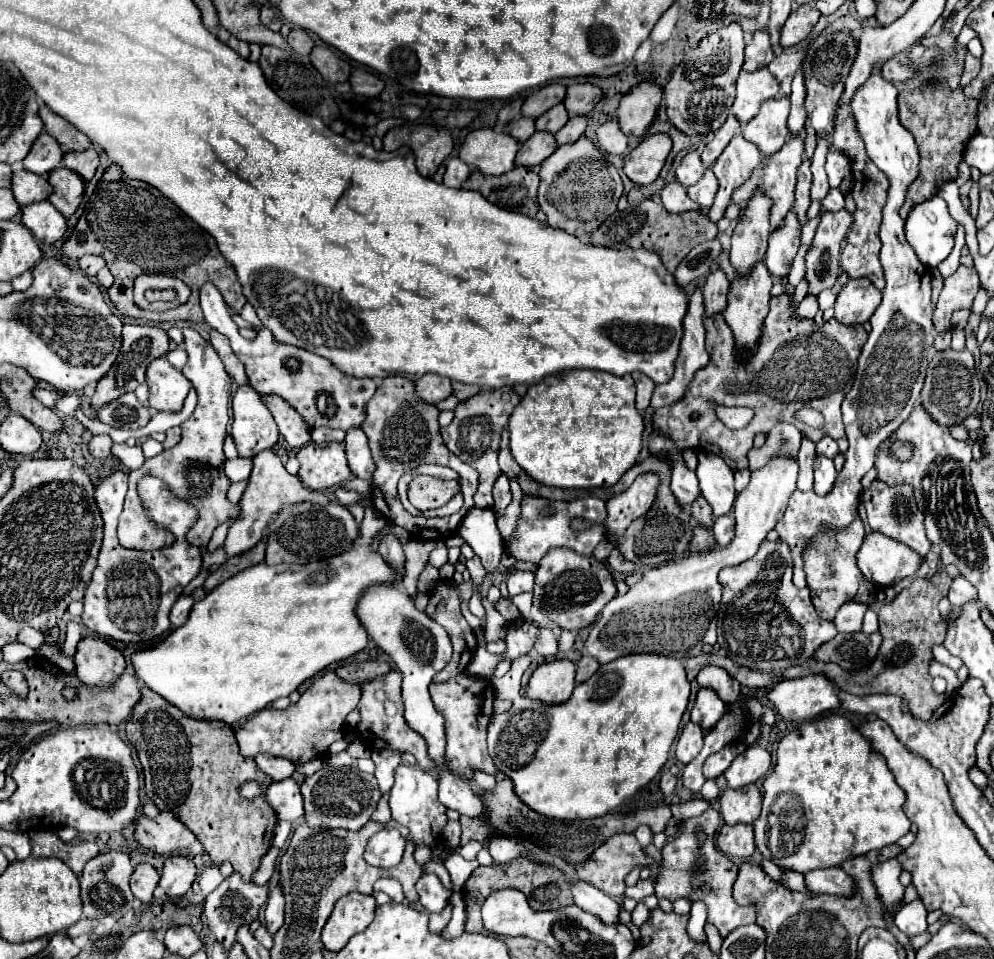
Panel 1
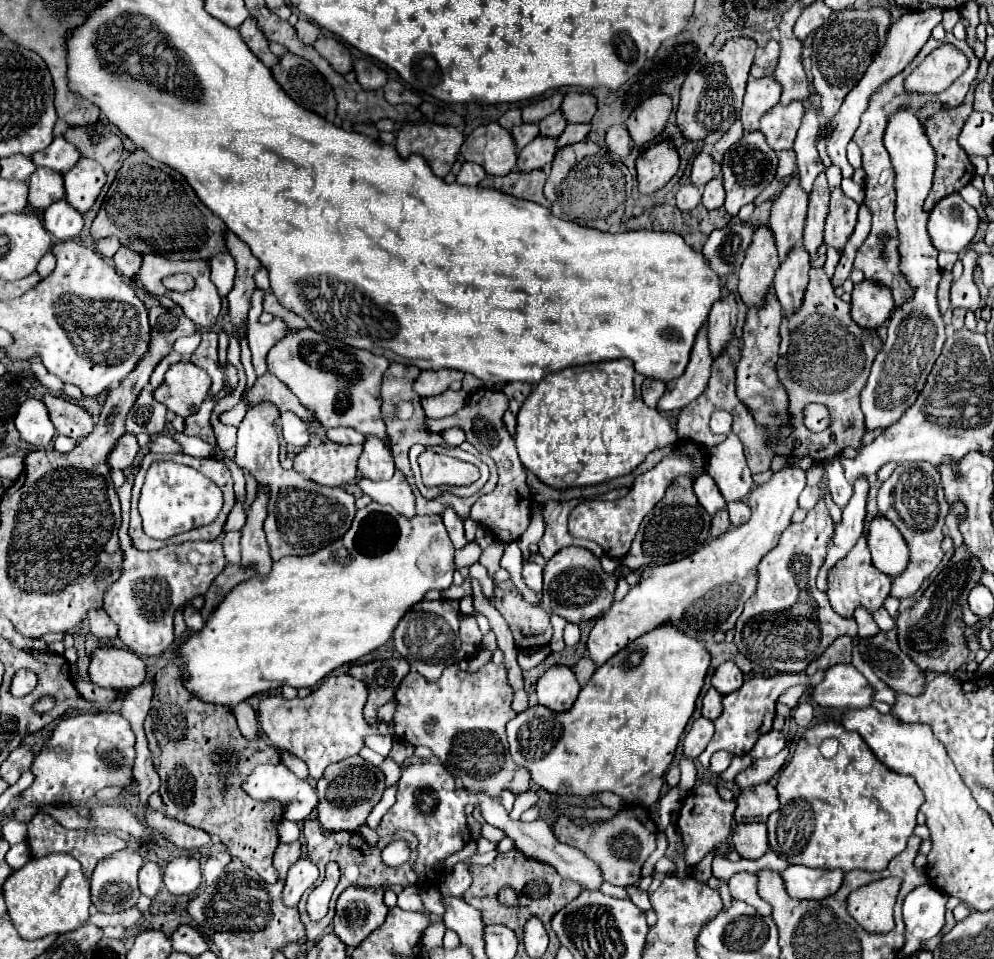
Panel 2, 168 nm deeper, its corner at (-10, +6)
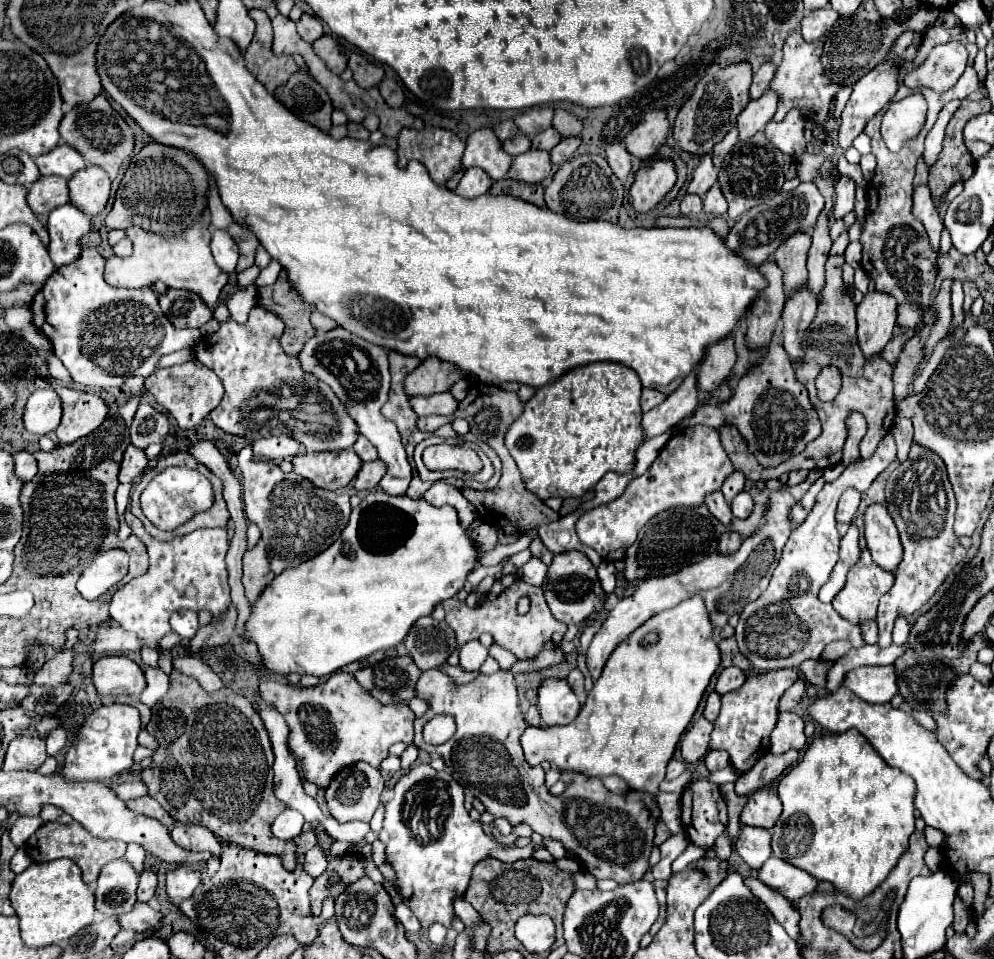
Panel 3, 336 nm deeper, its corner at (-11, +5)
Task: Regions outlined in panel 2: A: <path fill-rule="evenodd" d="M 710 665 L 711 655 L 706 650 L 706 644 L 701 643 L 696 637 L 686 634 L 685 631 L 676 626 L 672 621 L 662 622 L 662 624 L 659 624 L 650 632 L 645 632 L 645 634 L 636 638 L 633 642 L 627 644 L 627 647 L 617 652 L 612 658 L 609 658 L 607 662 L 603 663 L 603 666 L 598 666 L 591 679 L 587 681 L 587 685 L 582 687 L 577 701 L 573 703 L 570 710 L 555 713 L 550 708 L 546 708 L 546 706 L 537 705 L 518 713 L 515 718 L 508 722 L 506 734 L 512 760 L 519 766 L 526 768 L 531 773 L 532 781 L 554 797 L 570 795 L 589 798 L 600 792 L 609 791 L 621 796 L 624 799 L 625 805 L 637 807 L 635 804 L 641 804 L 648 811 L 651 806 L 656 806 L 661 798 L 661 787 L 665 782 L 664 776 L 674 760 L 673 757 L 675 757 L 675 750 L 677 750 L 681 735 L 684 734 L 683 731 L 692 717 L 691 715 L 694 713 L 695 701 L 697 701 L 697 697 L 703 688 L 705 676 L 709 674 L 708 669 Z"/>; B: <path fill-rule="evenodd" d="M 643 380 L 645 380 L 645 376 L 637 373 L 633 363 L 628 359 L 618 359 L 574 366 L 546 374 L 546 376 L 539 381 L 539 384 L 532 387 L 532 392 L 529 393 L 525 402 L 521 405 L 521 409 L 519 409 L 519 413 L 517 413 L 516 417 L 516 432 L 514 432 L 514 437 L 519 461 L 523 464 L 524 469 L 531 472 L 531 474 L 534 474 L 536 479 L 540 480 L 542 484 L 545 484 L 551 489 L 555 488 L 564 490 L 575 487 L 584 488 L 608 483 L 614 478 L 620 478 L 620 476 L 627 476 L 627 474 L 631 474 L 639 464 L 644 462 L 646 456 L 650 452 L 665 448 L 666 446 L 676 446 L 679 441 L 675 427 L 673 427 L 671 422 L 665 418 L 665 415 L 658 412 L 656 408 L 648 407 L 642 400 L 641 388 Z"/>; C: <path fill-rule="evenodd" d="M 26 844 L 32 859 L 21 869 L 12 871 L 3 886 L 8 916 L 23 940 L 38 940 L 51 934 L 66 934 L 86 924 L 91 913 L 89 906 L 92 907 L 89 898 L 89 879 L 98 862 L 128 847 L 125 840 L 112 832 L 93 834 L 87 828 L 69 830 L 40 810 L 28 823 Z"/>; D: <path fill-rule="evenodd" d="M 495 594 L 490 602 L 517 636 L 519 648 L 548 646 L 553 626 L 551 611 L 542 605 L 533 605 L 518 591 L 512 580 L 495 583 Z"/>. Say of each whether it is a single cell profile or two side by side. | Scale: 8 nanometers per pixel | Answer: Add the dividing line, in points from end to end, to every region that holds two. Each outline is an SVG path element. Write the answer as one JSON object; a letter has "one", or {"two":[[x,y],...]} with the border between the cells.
{"A":"one","B":"one","C":{"two":[[32,858],[54,852],[69,853],[80,864],[82,873],[88,879]]},"D":"one"}

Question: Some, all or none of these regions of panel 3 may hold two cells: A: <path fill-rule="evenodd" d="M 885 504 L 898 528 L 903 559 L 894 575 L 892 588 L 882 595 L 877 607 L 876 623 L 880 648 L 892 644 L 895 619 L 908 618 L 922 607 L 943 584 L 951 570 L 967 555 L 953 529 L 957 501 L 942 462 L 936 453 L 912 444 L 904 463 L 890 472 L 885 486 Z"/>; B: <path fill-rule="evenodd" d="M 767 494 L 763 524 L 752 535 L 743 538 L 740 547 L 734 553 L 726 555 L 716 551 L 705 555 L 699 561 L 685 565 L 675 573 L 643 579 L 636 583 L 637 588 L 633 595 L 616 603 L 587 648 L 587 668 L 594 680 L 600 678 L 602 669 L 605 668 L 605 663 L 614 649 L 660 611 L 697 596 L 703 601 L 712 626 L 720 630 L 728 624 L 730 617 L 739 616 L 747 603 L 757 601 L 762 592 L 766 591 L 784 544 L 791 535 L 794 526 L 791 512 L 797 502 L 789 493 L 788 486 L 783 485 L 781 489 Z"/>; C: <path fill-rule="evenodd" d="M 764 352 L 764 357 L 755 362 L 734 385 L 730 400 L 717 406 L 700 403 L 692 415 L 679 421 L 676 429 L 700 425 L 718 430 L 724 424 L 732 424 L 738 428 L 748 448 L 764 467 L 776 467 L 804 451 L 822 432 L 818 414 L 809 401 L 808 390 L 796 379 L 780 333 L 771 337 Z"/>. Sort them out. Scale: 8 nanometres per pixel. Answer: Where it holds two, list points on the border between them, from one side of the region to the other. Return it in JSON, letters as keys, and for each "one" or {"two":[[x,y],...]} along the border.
{"A":"one","B":"one","C":"one"}

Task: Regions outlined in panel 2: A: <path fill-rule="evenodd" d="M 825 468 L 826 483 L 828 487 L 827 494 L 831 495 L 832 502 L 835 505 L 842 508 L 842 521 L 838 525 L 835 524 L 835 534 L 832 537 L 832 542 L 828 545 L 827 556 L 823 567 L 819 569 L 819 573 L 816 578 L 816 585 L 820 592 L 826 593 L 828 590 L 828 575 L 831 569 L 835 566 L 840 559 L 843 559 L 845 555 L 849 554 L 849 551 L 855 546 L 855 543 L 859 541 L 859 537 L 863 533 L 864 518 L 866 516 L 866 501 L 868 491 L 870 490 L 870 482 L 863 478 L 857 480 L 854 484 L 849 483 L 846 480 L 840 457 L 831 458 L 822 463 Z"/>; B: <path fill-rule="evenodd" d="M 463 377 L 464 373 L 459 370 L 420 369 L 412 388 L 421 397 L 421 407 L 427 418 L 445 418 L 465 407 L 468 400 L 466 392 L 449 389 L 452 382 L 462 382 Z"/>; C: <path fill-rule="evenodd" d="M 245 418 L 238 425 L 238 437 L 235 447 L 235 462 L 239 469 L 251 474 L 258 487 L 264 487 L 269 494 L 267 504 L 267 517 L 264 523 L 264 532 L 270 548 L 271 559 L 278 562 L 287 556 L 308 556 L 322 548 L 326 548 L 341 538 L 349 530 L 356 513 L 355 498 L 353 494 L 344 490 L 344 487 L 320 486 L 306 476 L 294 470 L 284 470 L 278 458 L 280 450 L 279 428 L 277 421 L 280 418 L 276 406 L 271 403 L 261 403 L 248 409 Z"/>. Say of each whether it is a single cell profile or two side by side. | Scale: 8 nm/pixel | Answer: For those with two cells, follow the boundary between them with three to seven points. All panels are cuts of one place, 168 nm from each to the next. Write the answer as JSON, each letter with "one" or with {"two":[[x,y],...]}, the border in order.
{"A":{"two":[[853,484],[852,494],[842,509]]},"B":{"two":[[448,389],[436,395],[421,397]]},"C":"one"}

